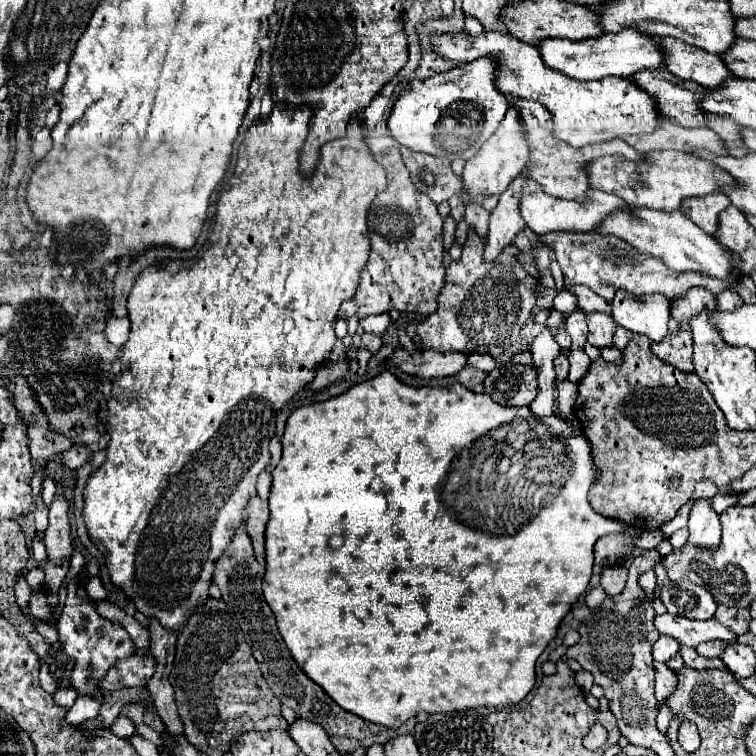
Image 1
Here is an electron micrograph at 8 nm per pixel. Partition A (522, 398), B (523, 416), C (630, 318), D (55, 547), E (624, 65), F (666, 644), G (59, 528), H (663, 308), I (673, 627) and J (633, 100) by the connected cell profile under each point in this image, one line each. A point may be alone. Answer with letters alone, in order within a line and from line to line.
A
B
C H
D G
E
F
I
J

